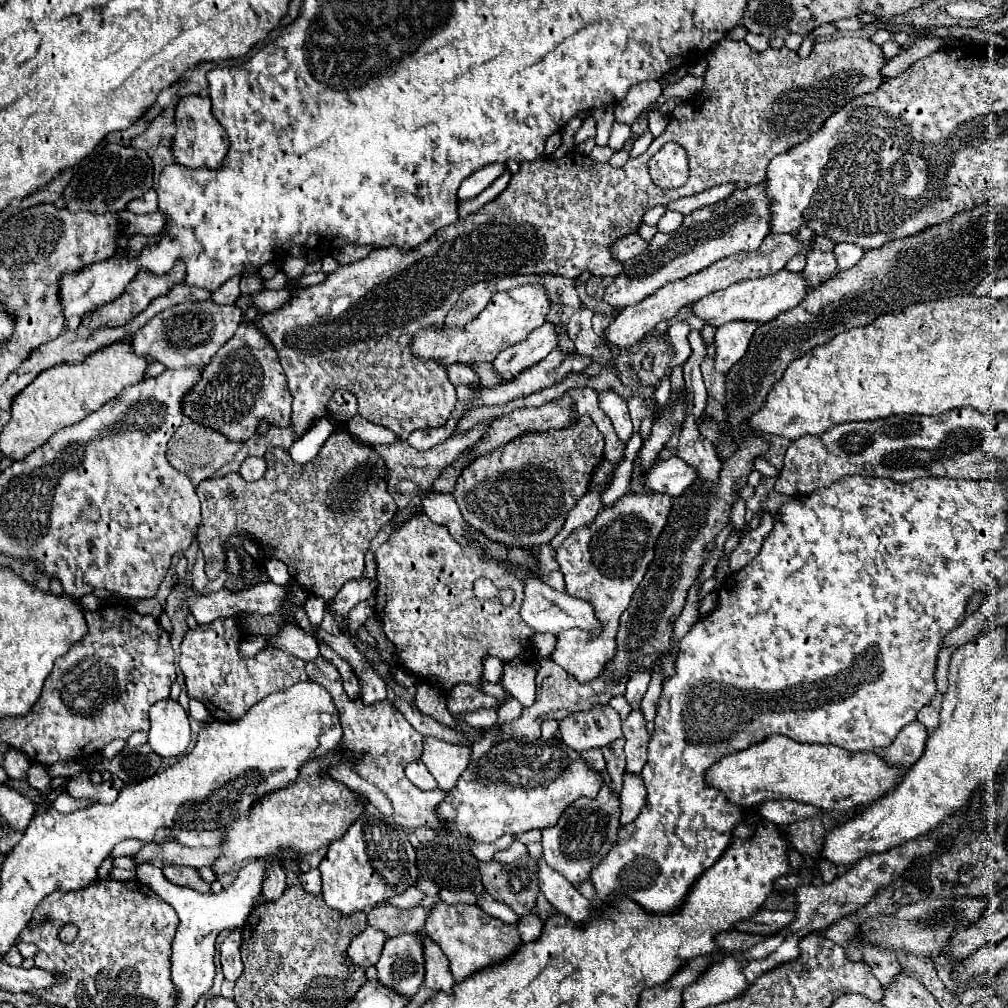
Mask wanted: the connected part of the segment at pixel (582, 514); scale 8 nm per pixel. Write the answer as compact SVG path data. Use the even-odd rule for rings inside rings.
M605 488L595 490L595 492L587 492L587 494L575 504L575 508L573 508L571 512L567 512L567 518L565 518L565 522L563 522L563 528L561 528L561 530L555 534L555 538L549 542L551 548L559 548L559 544L569 536L571 530L575 530L575 528L591 522L591 520L597 516L597 512L601 510L599 496L601 496L603 490L605 490Z

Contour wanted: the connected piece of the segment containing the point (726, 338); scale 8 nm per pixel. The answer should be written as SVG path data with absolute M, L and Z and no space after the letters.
M727 322L717 328L715 332L715 372L727 372L731 364L739 362L743 358L743 352L747 352L747 344L759 324L751 322Z

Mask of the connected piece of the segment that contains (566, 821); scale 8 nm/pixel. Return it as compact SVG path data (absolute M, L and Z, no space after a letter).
M599 748L587 750L583 752L583 758L587 760L587 764L595 764L595 768L599 768L599 772L603 772L605 778L605 786L599 790L595 800L587 800L587 798L579 798L575 804L571 804L567 808L567 812L563 812L559 824L555 824L553 828L545 828L543 830L543 858L547 860L547 864L551 864L551 868L555 868L557 872L561 872L571 884L579 884L583 880L587 880L589 872L591 872L591 864L597 864L599 860L603 860L603 856L607 856L607 852L611 850L611 844L615 844L615 836L619 832L619 798L611 794L609 790L609 774L605 768L605 760Z

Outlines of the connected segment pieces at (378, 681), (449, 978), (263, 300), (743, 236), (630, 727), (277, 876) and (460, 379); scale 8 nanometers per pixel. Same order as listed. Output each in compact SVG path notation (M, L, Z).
M353 664L353 668L359 668L359 676L363 676L363 698L361 700L365 704L381 702L387 698L387 684L373 668L367 668L367 664L365 666Z
M427 936L423 938L425 942L425 986L431 988L433 992L453 992L453 974L449 968L449 960L443 954L443 950L431 942Z
M285 288L283 290L259 290L255 294L239 294L235 304L241 308L243 314L247 312L249 304L255 304L261 312L271 312L271 310L277 310L279 306L283 306L285 302L289 302L289 296L291 296L291 292Z
M763 184L749 186L747 190L735 190L727 200L721 200L717 204L699 208L693 214L685 216L683 222L681 222L681 226L675 232L669 232L669 234L657 232L653 236L653 240L649 242L647 252L643 252L643 254L639 254L639 256L635 256L631 260L627 260L627 262L623 262L623 272L605 288L603 300L607 304L611 304L613 308L631 306L631 304L637 304L643 298L651 296L653 292L657 292L665 284L675 282L675 280L683 280L683 278L687 278L687 276L691 276L691 274L707 268L709 264L713 264L713 262L717 262L721 258L727 258L727 256L737 254L737 252L749 252L749 250L759 248L759 244L763 242L763 238L767 236L767 220L771 218L771 212L767 212L767 198L763 196L761 190L763 190Z
M639 710L631 712L623 720L621 730L623 730L623 738L625 738L625 756L627 756L625 772L639 774L647 760L647 740L649 740L643 714Z
M271 864L267 872L267 880L263 882L263 896L265 900L277 900L287 886L287 880L283 880L283 868L279 864Z
M451 364L449 376L451 376L451 382L455 386L459 386L459 384L465 384L465 386L479 384L479 376L471 370L471 366L465 366L465 364Z

